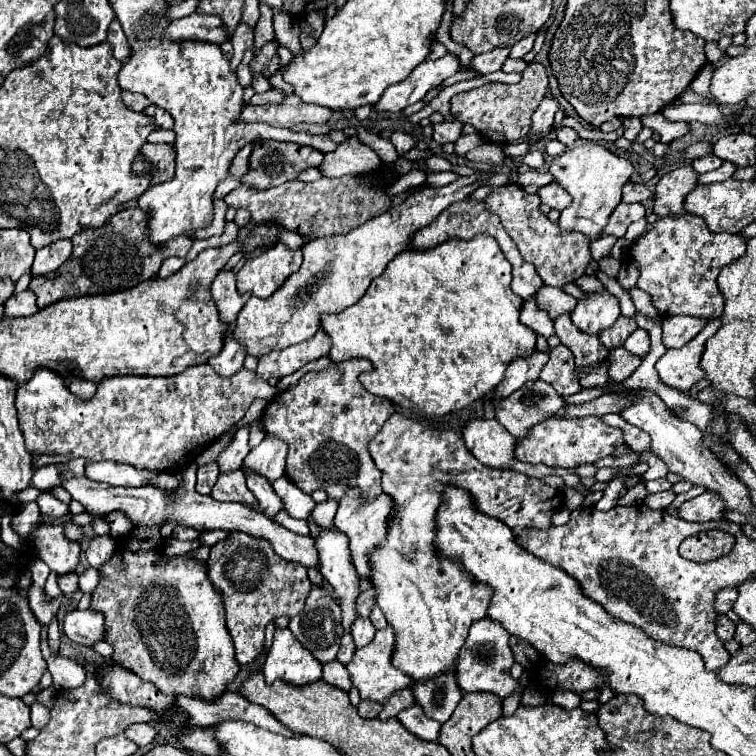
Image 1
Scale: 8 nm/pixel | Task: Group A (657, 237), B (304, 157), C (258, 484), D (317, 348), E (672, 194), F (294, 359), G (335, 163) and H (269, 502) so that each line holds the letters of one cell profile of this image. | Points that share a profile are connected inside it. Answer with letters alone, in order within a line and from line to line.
A
B
C H
D F
E
G

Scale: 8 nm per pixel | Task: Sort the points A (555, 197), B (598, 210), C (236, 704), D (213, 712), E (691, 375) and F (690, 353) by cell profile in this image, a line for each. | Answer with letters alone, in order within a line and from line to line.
A
B
C D
E F

